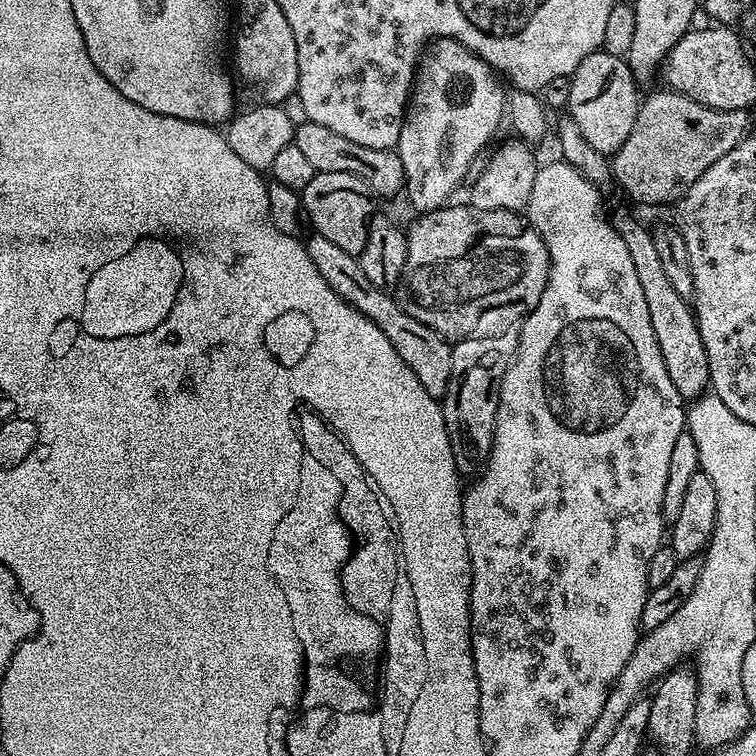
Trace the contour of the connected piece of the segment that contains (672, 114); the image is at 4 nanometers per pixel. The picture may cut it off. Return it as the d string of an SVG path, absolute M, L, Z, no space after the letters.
M662 88L641 101L638 116L630 135L619 150L611 157L610 163L615 179L619 180L625 192L636 202L654 206L660 202L673 203L687 191L706 169L718 158L734 148L751 131L747 109L720 111L717 108L694 102L680 92Z

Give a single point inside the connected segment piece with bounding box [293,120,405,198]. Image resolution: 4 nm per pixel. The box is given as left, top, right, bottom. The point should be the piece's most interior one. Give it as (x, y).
(327, 152)

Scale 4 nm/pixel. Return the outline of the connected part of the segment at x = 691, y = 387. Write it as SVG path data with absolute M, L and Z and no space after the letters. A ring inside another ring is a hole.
M620 208L613 216L611 213L610 222L616 227L616 233L622 238L622 242L626 242L630 258L634 258L634 270L638 270L638 282L642 282L642 290L646 294L646 306L650 310L650 326L654 326L654 338L658 338L658 346L662 350L662 362L666 362L670 382L674 382L674 390L678 390L678 394L685 402L691 402L709 387L710 374L706 346L702 346L702 334L696 325L693 307L668 281L662 262L658 262L658 250L654 247L652 232L644 229L636 221L635 214Z

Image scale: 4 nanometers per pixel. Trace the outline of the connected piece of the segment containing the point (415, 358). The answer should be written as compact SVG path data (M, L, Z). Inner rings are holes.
M311 233L309 239L305 239L304 245L307 256L314 262L318 269L320 279L347 304L354 305L364 317L370 318L376 328L382 330L390 344L397 351L398 356L410 366L419 376L419 381L426 388L426 394L437 398L443 398L446 394L446 386L449 385L452 350L449 341L430 330L429 327L410 318L402 310L399 301L385 289L374 286L366 272L362 270L360 261L346 250L339 249L334 242L327 241L321 235Z

